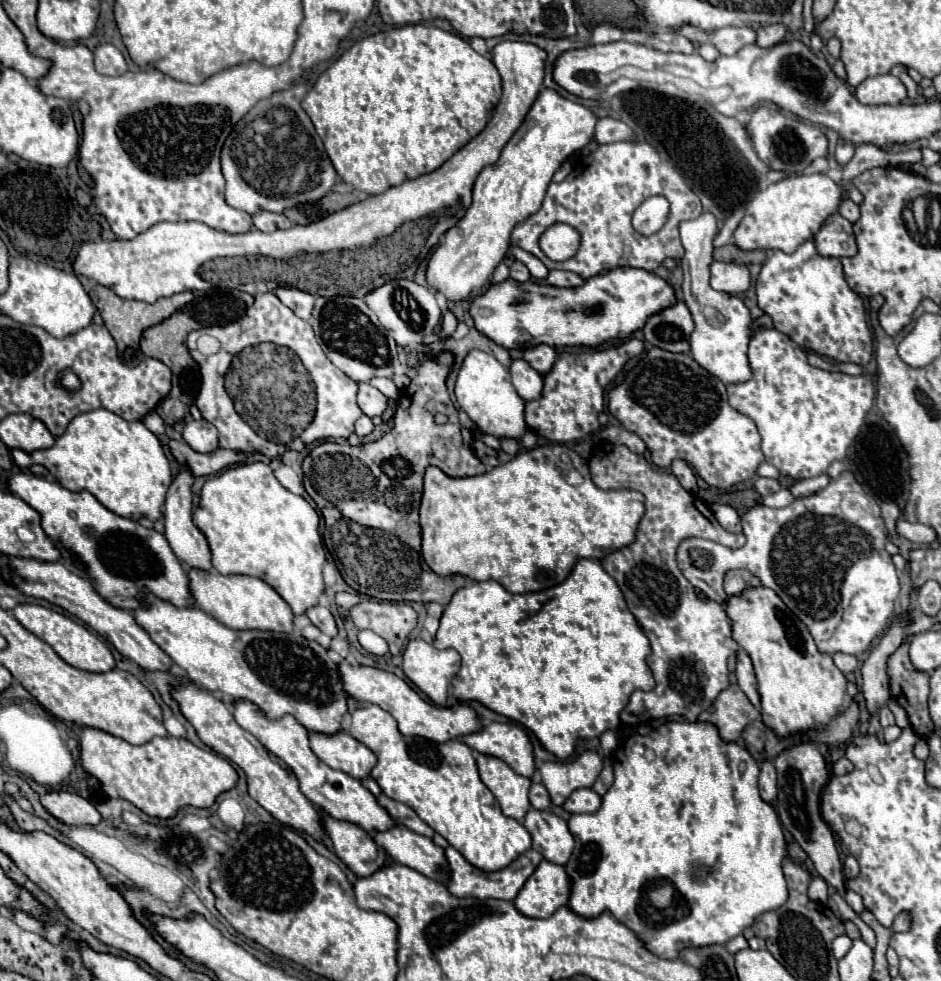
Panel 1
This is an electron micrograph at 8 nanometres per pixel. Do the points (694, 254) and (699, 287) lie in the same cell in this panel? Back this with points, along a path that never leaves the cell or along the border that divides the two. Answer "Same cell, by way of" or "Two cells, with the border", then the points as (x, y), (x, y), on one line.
Same cell, by way of (693, 271)

